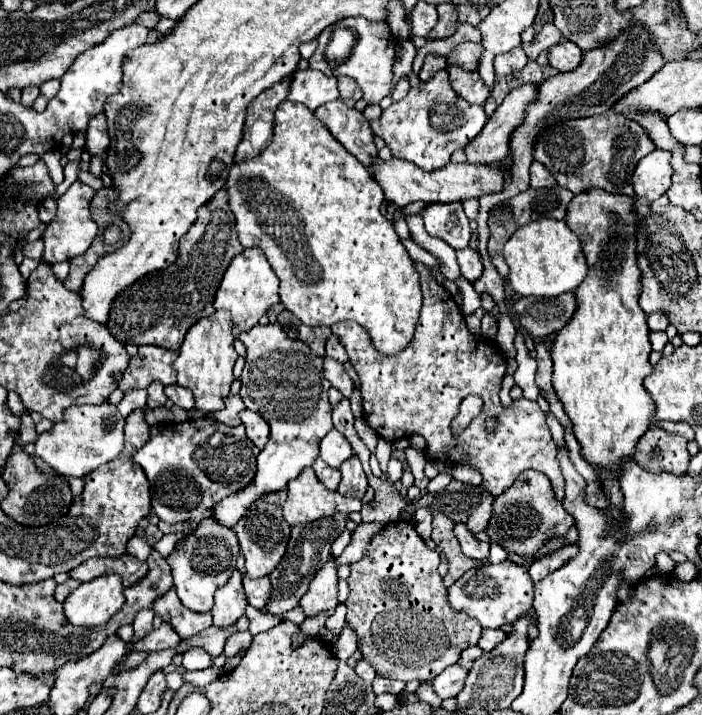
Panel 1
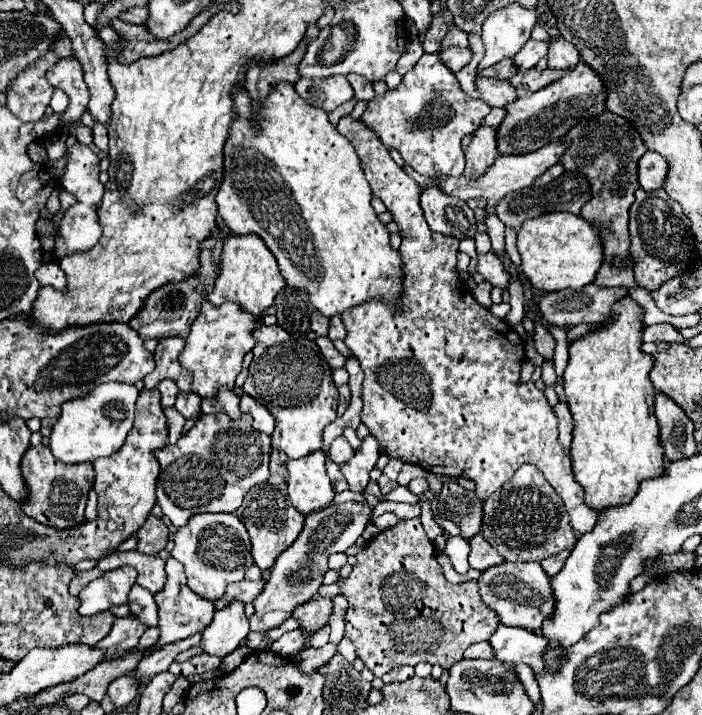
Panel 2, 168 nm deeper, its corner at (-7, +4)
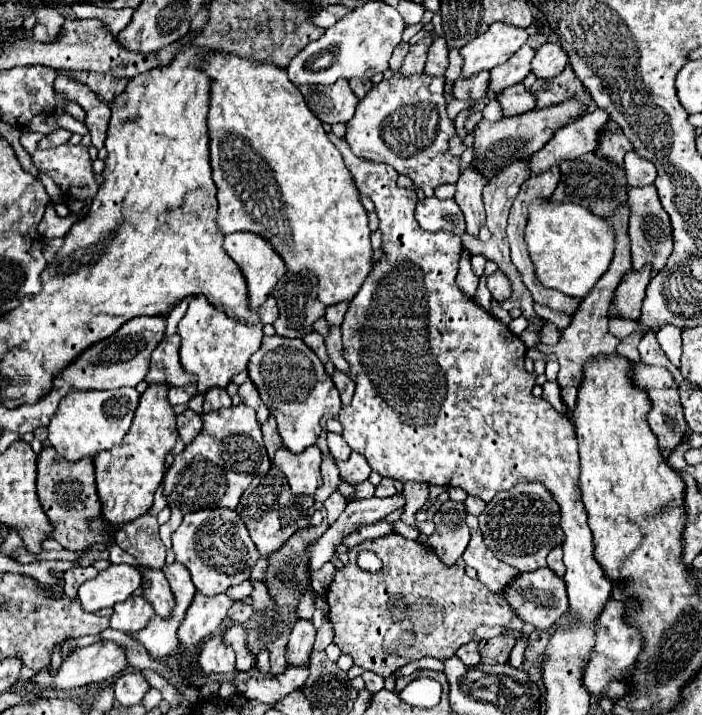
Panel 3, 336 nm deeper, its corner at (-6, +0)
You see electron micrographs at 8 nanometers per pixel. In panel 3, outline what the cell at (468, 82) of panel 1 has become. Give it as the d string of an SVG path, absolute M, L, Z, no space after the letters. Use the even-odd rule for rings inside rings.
M515 84L501 90L497 94L497 102L501 104L501 110L505 116L515 116L535 108L535 98L523 84Z

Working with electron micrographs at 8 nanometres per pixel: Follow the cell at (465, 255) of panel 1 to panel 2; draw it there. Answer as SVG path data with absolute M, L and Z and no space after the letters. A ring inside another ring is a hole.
M494 252L488 254L480 254L478 256L478 272L486 278L486 282L490 282L492 286L498 286L502 290L508 288L510 282L510 274L504 270L500 258Z

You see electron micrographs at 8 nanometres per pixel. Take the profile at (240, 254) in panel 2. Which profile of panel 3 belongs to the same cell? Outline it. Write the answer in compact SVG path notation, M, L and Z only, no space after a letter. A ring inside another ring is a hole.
M237 232L237 234L225 236L223 248L235 260L235 264L241 268L245 282L247 282L249 310L255 310L257 306L261 306L267 300L267 296L273 292L275 284L285 274L285 264L281 260L281 256L273 248L269 248L269 242L265 242L263 238L259 238L257 234L251 234L251 232Z

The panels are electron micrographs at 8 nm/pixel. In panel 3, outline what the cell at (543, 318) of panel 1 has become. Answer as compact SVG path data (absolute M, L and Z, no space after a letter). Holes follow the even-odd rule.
M645 266L645 270L631 270L621 284L615 290L615 310L617 310L617 318L621 320L635 320L637 314L641 314L641 302L645 298L645 288L651 280L651 270L649 266Z

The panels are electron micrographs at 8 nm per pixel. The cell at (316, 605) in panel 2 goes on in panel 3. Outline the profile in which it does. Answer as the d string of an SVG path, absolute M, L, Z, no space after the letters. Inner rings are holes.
M299 618L291 630L289 636L289 644L287 644L287 660L289 664L307 664L309 662L309 654L315 642L315 626L311 620L303 620Z

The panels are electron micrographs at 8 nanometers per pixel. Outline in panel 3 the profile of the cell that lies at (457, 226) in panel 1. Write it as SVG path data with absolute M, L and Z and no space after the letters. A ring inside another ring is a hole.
M435 196L423 198L417 202L415 218L427 232L447 230L457 236L465 234L465 218L455 200L437 200Z

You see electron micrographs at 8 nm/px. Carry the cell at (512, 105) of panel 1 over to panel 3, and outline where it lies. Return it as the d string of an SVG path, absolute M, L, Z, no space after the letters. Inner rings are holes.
M471 164L463 170L457 182L455 202L463 210L463 216L467 220L467 232L471 236L477 236L479 228L485 224L485 208L483 208L485 184L487 184L487 178L479 170L475 170Z

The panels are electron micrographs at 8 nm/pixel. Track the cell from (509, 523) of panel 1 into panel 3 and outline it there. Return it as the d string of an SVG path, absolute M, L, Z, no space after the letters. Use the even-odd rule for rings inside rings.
M519 482L509 490L499 492L481 512L479 528L487 548L503 562L519 572L533 572L547 566L547 554L565 542L561 528L561 510L551 492L541 482Z

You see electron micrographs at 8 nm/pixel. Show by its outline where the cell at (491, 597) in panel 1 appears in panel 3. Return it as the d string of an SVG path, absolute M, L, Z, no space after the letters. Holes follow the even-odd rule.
M539 568L535 572L517 574L517 578L505 588L505 592L501 596L513 608L515 616L519 616L523 622L535 626L537 630L551 628L563 614L569 612L565 582L557 574L553 574L553 570L549 570L549 568Z

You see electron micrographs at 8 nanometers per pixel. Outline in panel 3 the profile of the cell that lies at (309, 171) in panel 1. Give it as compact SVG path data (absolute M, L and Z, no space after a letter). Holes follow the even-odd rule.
M215 54L201 66L213 80L207 122L211 130L211 170L219 200L219 228L223 234L253 232L281 254L287 272L297 274L305 270L315 274L319 280L319 300L325 306L349 302L375 266L369 240L371 230L353 176L341 152L329 142L321 120L307 108L299 88L287 78L283 68L243 60L235 54Z

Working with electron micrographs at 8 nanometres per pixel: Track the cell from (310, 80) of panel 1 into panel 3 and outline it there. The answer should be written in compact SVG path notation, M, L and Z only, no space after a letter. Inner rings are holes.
M337 80L331 86L301 86L299 88L309 110L327 124L349 122L355 114L357 96L349 88L347 80Z

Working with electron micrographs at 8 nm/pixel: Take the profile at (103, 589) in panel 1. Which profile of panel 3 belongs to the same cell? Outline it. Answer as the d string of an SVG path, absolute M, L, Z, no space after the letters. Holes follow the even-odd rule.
M113 564L97 578L79 586L77 598L85 612L97 612L105 606L125 602L141 586L141 574L129 564Z

